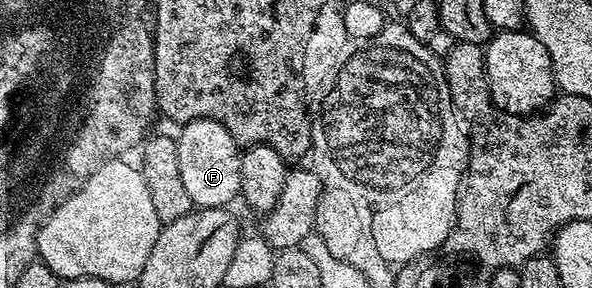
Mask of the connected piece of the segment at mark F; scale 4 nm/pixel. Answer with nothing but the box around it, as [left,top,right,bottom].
[176,119,240,208]

